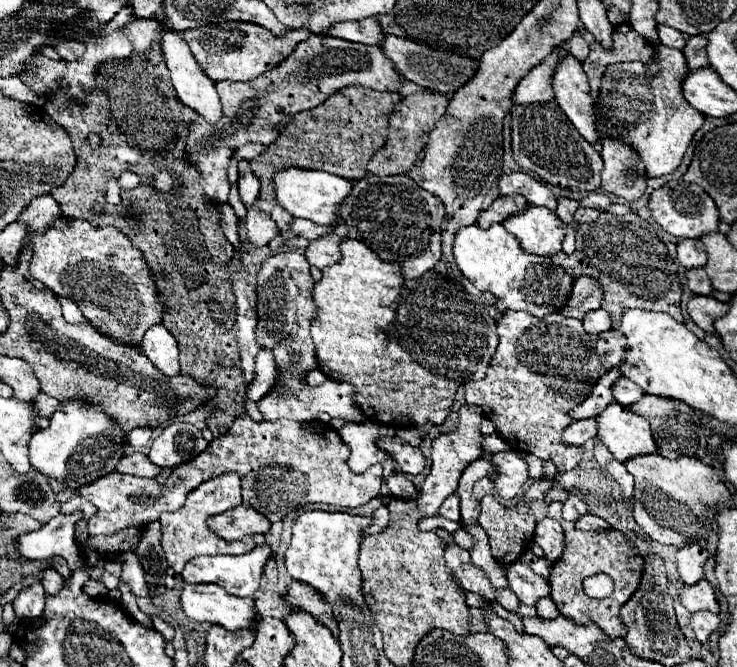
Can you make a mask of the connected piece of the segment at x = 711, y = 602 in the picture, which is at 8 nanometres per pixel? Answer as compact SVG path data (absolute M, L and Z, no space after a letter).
M700 580L694 586L684 586L680 590L680 602L690 612L700 612L700 610L708 610L708 612L714 612L714 614L720 612L720 604L718 604L714 588L708 580Z

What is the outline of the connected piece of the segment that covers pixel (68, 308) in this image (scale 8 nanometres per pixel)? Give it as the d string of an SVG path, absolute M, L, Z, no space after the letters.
M58 296L58 300L60 300L60 304L62 304L62 312L64 312L66 322L72 322L72 324L82 324L82 322L86 322L86 318L80 314L76 302L72 302L70 298L62 298L62 296Z

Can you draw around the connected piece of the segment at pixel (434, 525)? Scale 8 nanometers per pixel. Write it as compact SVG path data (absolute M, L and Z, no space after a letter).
M436 515L424 520L420 520L418 523L418 528L424 531L441 528L453 534L453 532L460 528L460 524L459 522L454 522L440 515Z

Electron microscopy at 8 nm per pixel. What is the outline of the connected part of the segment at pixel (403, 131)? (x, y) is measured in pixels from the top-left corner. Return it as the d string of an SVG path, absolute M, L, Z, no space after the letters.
M418 90L412 96L402 98L396 104L396 112L390 118L390 134L386 144L372 156L368 162L368 172L376 176L388 176L388 174L406 174L414 164L420 154L420 150L428 142L428 134L434 130L434 124L446 114L450 98L438 92L426 92Z

